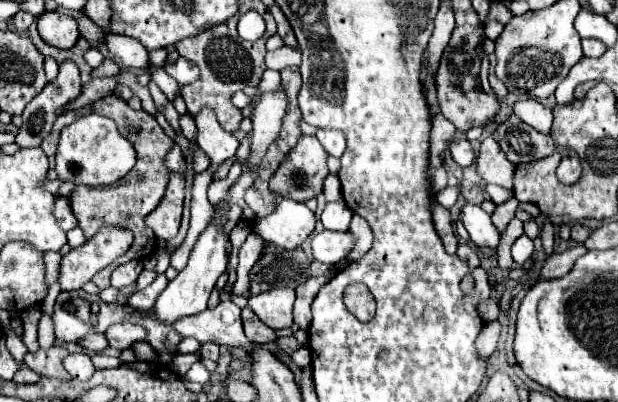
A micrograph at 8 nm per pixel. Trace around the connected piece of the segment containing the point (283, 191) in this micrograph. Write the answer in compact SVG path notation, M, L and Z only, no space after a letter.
M302 136L300 142L288 152L284 162L280 164L278 172L270 180L270 190L282 198L292 198L296 202L308 202L310 198L320 196L324 178L328 176L328 166L326 166L326 150L318 142L316 136Z

